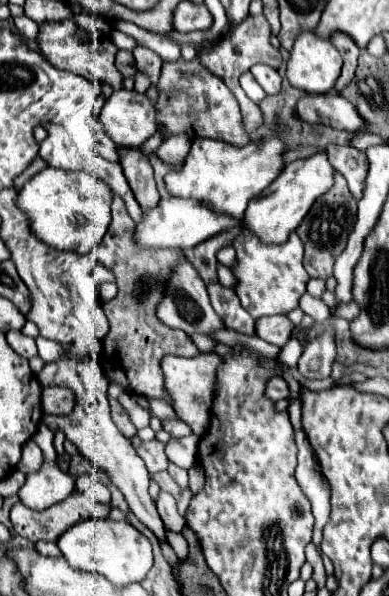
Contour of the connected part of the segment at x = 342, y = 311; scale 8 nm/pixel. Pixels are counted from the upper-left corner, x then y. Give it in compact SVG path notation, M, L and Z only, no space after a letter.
M352 301L348 304L339 305L334 309L334 314L337 317L351 321L353 320L353 316L357 316L357 304Z

